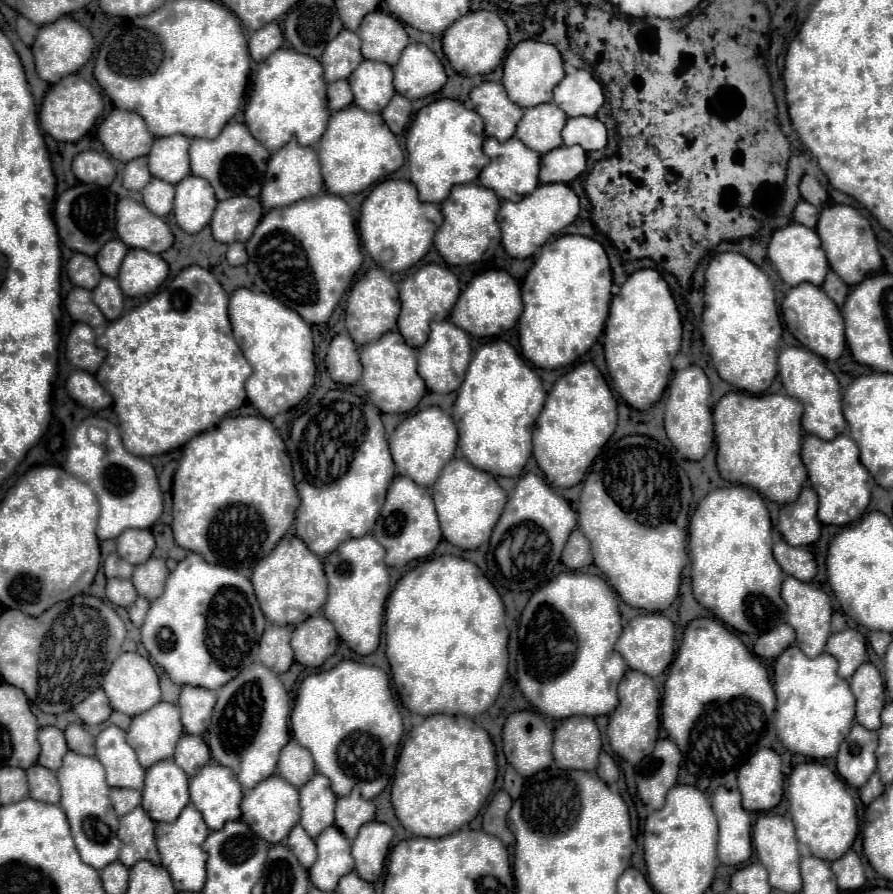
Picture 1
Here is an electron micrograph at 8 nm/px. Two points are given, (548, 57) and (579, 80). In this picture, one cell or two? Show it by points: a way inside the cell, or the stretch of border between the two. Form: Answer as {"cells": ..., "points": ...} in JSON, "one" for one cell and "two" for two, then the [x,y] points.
{"cells":"two","points":[[553,102],[553,90],[556,88],[556,85],[560,84],[560,81],[566,76],[568,71]]}

